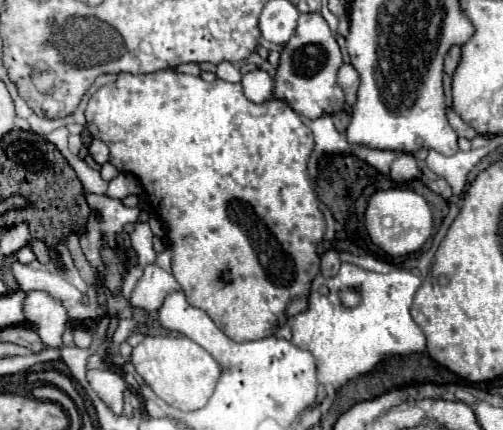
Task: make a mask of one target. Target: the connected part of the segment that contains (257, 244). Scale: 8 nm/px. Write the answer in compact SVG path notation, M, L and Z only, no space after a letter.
M154 71L146 75L120 73L114 83L106 83L90 97L88 107L86 107L86 127L92 133L92 137L102 139L110 147L110 163L118 167L118 171L132 173L134 177L138 177L144 191L156 205L156 213L168 231L170 249L172 249L172 273L176 281L180 283L188 303L192 307L206 311L210 319L214 319L216 327L222 329L230 339L254 341L254 339L270 337L278 325L288 321L288 315L294 317L296 313L308 307L310 283L320 271L316 245L324 235L326 221L324 221L324 215L320 213L318 199L306 175L306 161L314 147L312 131L302 123L298 113L294 113L286 101L272 99L266 103L252 103L244 97L240 83L228 83L222 79L206 83L200 77L174 73L174 71Z

